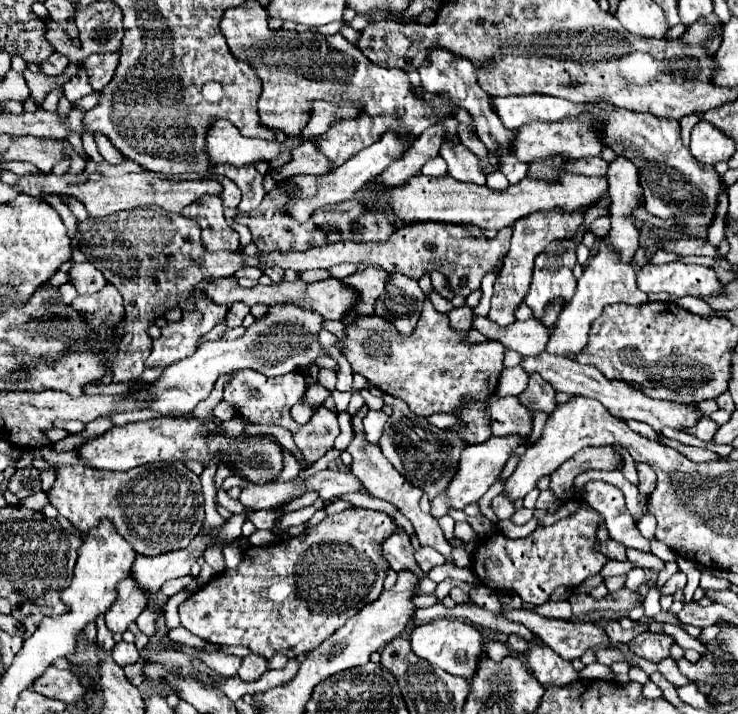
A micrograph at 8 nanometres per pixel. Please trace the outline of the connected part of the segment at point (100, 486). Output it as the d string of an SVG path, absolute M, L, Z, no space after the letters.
M156 462L126 472L96 470L84 464L58 466L48 502L80 532L94 528L102 518L110 518L118 534L142 556L186 548L200 532L204 516L200 478L182 462Z

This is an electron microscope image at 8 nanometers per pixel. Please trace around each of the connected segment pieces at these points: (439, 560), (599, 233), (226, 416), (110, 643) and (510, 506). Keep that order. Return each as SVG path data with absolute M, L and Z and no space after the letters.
M428 546L418 548L418 550L414 552L414 560L416 560L418 568L420 568L424 574L428 574L432 568L442 566L442 564L446 564L446 562L448 562L448 558L446 558L446 556L442 556L440 552L436 552L434 548L428 548Z
M596 218L592 224L590 224L590 232L596 236L596 238L604 238L604 234L608 234L610 230L610 222L608 218Z
M222 400L212 411L213 417L219 421L229 421L239 413L238 409Z
M100 616L100 618L96 618L96 626L98 626L98 638L96 638L96 642L100 644L100 648L104 648L104 650L112 650L114 648L114 634L104 626L104 616Z
M503 492L492 500L491 508L499 520L510 519L515 512L514 502Z

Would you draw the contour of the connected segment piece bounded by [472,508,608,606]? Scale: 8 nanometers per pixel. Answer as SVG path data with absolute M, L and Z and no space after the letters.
M580 508L572 516L548 526L536 528L530 536L512 540L496 532L484 540L484 546L478 546L474 552L474 572L480 582L492 590L512 590L522 596L524 602L540 606L548 602L556 586L576 588L586 578L596 576L602 566L608 562L606 556L594 550L598 528L598 514L594 510Z

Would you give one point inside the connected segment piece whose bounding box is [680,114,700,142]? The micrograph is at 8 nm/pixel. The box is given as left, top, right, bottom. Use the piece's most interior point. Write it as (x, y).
(686, 123)

